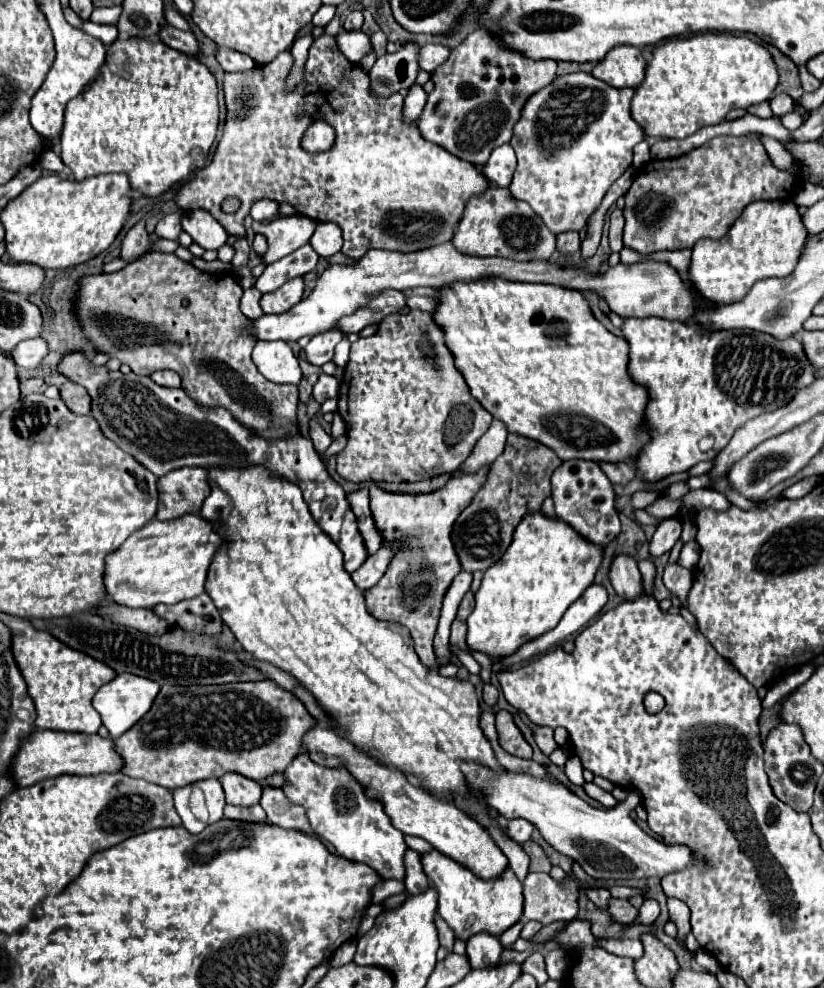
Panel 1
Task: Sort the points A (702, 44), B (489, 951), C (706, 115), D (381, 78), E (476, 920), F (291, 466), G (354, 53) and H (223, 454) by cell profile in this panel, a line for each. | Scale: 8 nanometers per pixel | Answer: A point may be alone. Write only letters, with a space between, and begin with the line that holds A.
A C
B
D
E
F H
G

